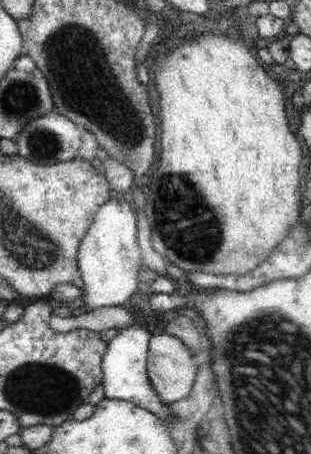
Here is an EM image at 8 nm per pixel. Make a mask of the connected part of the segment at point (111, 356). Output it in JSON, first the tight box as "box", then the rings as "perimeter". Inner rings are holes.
{"box":[101,325,174,428],"perimeter":[[[137,325],[132,328],[121,328],[120,333],[108,341],[108,346],[101,360],[103,370],[102,389],[104,399],[120,399],[132,402],[135,406],[142,407],[154,414],[168,428],[174,424],[174,413],[170,405],[162,403],[162,399],[155,394],[149,381],[147,371],[147,356],[149,353],[150,332],[146,327]]]}

